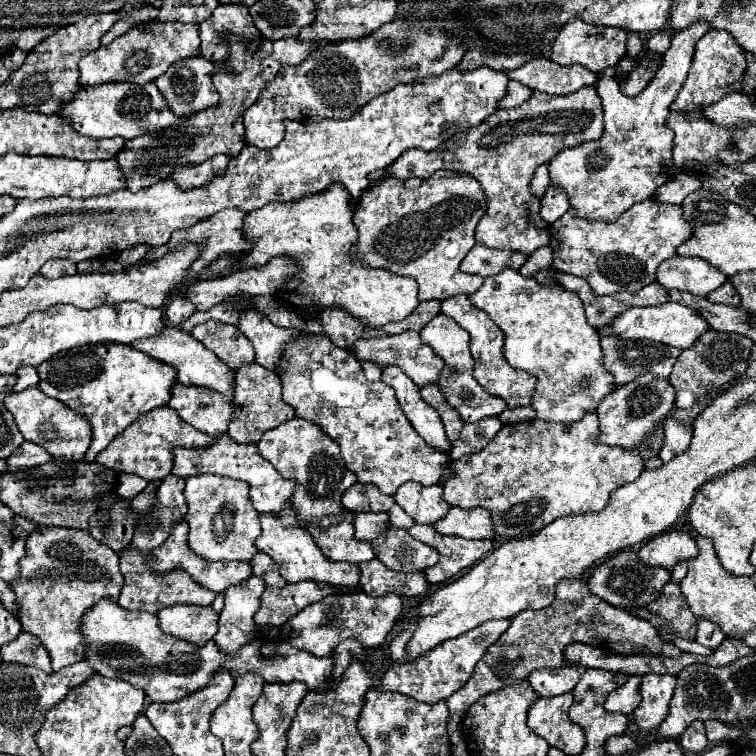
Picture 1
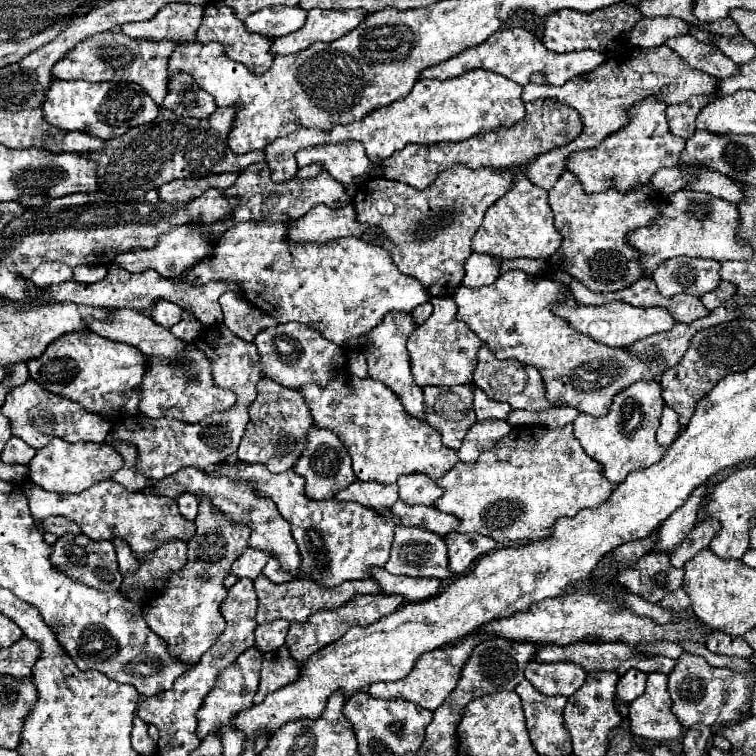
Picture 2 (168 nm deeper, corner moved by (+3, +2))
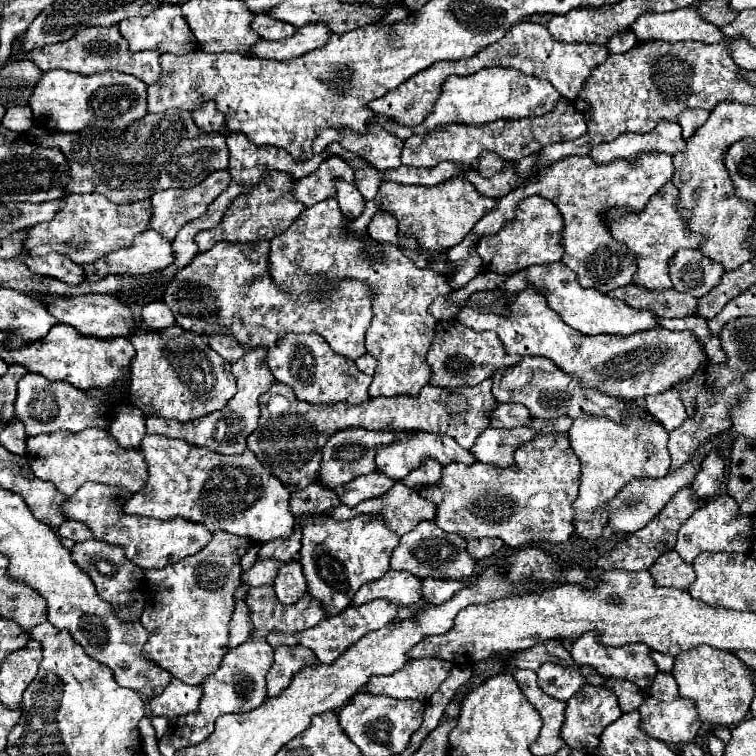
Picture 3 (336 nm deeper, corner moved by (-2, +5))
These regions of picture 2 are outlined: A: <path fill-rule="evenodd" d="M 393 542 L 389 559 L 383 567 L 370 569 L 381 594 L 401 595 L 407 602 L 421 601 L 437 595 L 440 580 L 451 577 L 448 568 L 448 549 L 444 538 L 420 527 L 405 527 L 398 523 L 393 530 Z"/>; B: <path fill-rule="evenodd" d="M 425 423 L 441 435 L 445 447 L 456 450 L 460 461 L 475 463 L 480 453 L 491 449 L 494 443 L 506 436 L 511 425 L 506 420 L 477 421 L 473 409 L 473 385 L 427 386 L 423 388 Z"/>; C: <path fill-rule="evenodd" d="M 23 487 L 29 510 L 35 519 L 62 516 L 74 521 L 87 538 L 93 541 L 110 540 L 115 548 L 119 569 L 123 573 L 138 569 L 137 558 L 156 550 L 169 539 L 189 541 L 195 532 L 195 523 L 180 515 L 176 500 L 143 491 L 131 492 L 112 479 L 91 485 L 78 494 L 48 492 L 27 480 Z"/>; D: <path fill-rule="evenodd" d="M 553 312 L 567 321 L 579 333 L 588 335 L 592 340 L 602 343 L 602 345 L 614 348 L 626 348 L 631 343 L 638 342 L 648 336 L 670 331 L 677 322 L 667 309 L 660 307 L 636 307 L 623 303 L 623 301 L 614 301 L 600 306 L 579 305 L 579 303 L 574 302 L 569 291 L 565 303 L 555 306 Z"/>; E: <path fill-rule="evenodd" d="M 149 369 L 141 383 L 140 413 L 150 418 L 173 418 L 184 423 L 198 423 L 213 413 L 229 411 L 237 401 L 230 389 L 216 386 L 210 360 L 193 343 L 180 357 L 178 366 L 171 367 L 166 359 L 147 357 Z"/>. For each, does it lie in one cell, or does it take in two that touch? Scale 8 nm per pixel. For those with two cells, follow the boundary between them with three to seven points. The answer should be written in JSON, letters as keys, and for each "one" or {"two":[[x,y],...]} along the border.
{"A":{"two":[[382,567],[392,574],[434,577],[439,580]]},"B":{"two":[[477,421],[461,438],[461,443],[456,450]]},"C":{"two":[[108,539],[113,537],[121,538],[137,557]]},"D":"one","E":"one"}

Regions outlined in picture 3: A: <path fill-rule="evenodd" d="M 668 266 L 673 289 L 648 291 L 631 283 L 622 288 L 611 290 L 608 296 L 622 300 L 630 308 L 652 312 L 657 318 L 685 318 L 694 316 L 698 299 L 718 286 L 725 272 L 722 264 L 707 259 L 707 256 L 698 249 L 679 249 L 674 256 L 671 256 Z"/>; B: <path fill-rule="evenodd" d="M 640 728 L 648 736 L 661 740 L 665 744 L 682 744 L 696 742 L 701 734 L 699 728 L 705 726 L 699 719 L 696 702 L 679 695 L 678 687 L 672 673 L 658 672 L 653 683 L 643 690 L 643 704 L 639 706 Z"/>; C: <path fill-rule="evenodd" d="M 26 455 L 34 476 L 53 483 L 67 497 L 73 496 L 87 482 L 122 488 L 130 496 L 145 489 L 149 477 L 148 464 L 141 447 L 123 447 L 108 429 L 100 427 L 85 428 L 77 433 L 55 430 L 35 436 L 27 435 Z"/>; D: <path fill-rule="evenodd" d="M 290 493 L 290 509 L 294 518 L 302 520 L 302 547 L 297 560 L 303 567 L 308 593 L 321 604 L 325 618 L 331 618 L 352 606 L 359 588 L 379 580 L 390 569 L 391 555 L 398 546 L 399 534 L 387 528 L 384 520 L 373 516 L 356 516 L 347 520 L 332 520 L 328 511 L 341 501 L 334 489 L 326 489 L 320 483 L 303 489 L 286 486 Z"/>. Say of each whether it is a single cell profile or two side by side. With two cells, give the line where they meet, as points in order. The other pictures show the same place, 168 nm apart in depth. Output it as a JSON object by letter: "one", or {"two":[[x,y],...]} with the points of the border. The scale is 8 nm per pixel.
{"A":{"two":[[673,289],[690,293],[698,298]]},"B":"one","C":"one","D":"one"}

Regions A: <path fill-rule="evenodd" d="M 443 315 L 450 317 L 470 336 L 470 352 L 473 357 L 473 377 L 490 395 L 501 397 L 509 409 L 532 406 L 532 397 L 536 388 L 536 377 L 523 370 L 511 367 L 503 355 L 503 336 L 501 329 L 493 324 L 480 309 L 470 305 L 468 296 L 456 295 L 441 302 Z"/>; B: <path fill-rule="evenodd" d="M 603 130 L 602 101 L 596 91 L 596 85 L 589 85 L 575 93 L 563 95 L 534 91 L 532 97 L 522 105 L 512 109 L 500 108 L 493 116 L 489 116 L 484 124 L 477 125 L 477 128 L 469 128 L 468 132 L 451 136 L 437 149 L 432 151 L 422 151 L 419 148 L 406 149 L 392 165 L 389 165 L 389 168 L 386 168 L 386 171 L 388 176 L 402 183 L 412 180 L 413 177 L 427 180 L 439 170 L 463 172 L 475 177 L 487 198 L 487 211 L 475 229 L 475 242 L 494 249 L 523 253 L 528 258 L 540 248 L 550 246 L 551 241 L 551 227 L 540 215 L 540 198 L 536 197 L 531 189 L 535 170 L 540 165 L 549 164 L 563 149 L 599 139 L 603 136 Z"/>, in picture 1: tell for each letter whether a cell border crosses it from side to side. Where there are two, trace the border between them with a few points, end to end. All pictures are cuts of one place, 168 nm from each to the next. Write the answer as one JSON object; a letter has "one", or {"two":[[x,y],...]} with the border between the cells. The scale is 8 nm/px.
{"A":"one","B":"one"}

